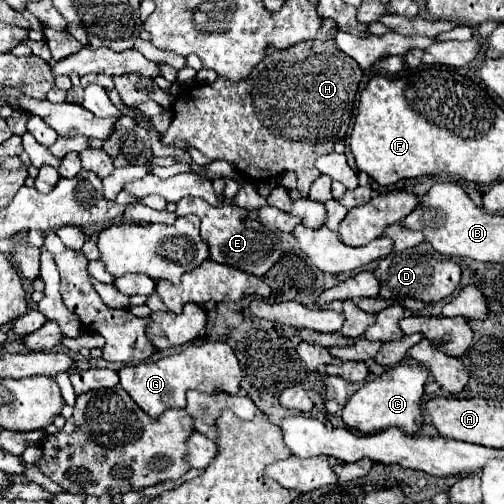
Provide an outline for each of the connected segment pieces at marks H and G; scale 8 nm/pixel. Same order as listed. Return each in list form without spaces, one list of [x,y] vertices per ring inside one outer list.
[[[325,19],[317,39],[297,43],[289,49],[271,49],[261,65],[257,65],[251,75],[237,85],[217,77],[211,85],[195,85],[181,93],[173,105],[173,121],[163,133],[161,143],[175,145],[185,141],[199,149],[209,161],[229,161],[245,179],[251,181],[281,177],[287,171],[293,171],[297,175],[297,191],[305,199],[311,183],[319,177],[319,171],[313,165],[315,159],[331,153],[333,145],[347,135],[355,93],[363,75],[359,65],[339,51],[333,39],[325,37],[325,31],[331,27],[335,27],[335,23]]]
[[[207,341],[203,345],[191,345],[181,353],[163,357],[151,363],[127,365],[119,371],[121,387],[133,397],[133,401],[149,415],[159,417],[165,409],[185,407],[185,393],[195,389],[199,393],[229,393],[235,395],[241,383],[241,365],[233,349],[223,341]]]

